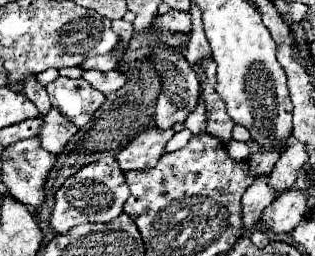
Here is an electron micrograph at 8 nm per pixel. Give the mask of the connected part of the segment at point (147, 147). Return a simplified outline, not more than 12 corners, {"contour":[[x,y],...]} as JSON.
{"contour":[[147,130],[115,158],[123,172],[153,168],[175,132]]}

